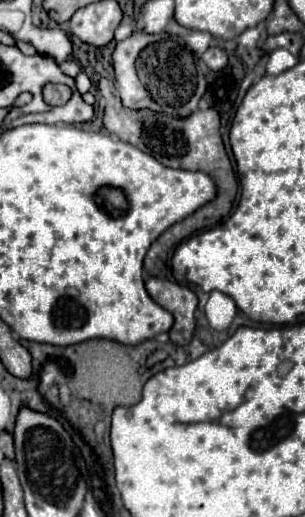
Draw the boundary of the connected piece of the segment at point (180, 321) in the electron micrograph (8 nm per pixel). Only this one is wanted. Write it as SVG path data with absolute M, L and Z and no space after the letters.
M147 279L145 287L155 303L165 307L169 313L173 313L175 323L169 331L171 341L185 345L191 341L195 331L195 309L197 309L197 295L187 293L187 287L181 287L177 283L159 281L159 279Z

